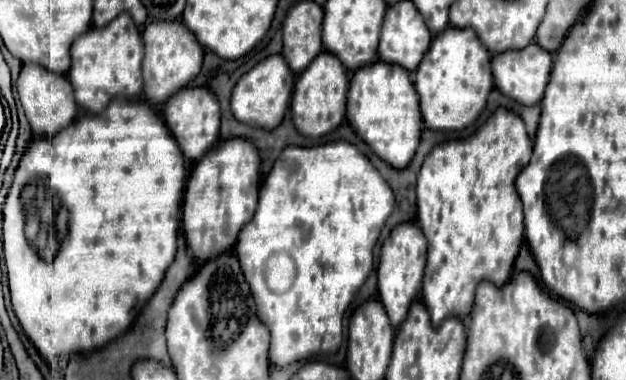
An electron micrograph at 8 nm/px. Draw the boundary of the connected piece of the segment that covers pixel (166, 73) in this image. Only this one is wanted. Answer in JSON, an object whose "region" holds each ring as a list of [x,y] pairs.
{"region":[[[153,21],[143,29],[145,57],[143,57],[143,91],[149,105],[163,105],[179,89],[187,87],[201,71],[203,49],[181,21]]]}

